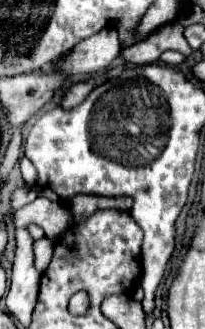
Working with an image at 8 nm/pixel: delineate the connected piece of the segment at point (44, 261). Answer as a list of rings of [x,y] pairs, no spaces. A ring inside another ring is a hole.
[[[47,237],[35,241],[35,267],[37,267],[37,271],[43,273],[49,265],[51,257],[53,257],[53,241]]]

